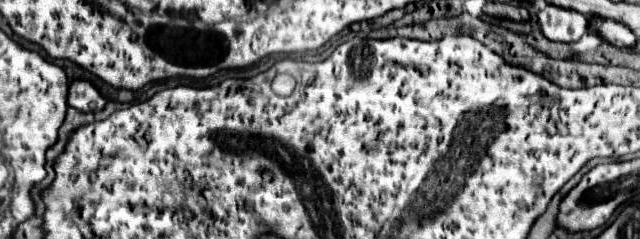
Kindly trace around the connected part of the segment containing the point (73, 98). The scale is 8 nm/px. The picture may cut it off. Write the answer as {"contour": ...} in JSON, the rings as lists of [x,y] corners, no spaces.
{"contour":[[[74,80],[70,84],[68,92],[68,106],[80,110],[80,112],[98,112],[106,104],[104,96],[94,88],[92,82],[88,80]]]}

